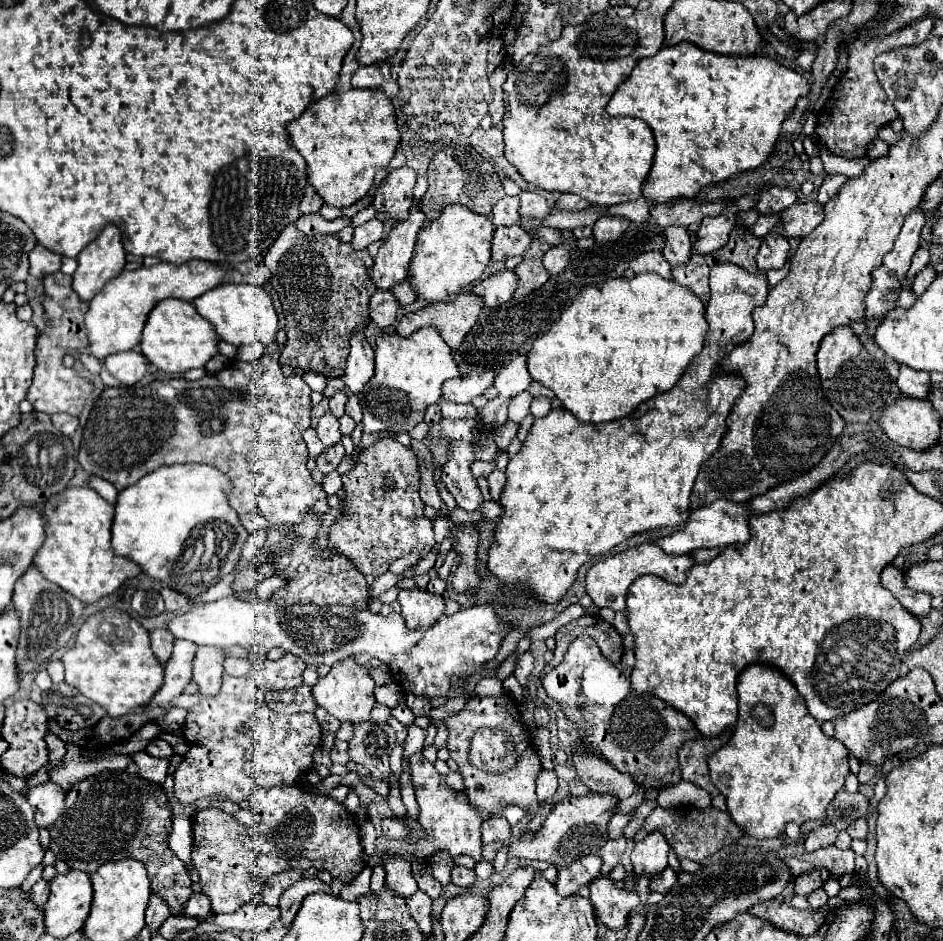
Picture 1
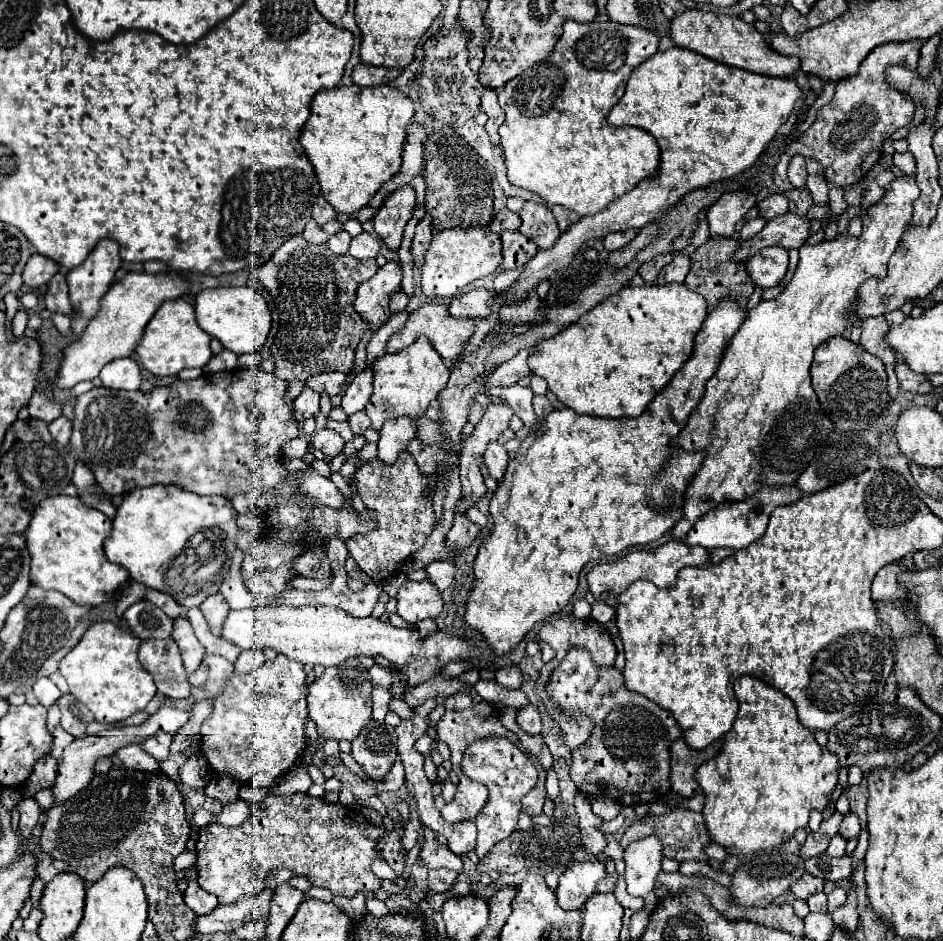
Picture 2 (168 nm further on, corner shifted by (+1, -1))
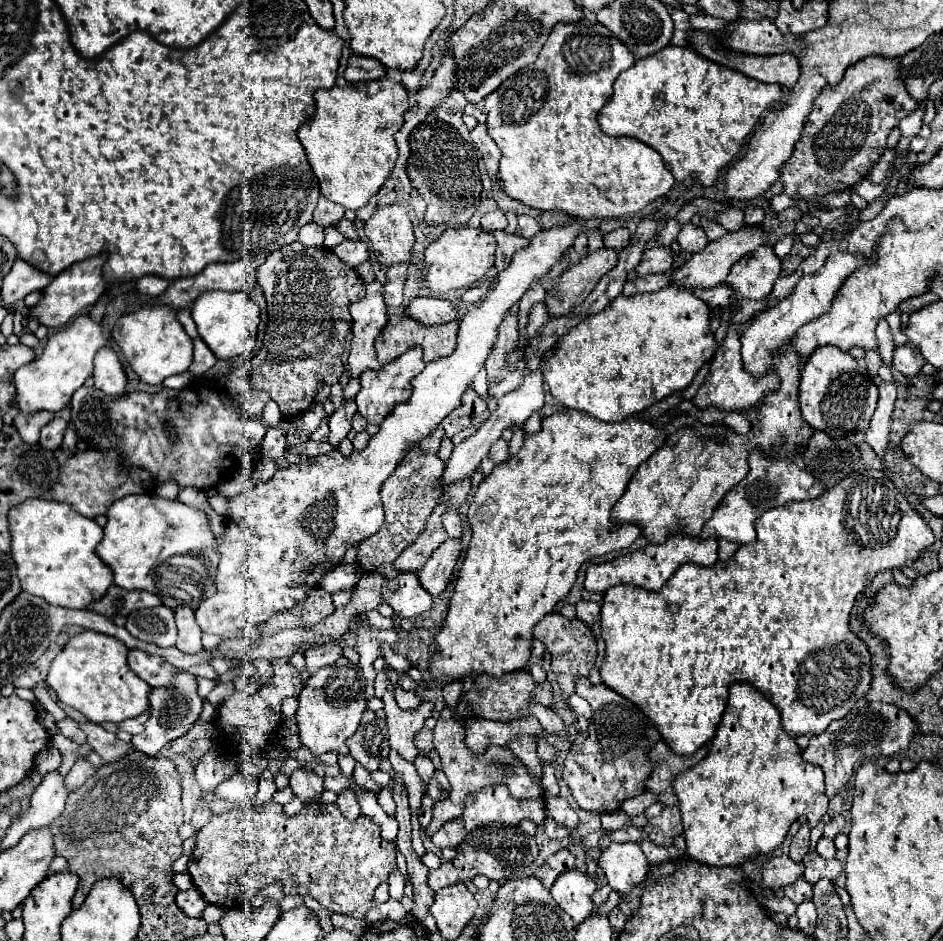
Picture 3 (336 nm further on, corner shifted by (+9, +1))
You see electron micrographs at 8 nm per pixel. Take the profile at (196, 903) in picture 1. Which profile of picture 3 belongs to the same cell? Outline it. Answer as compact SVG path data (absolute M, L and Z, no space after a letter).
M185 890L185 892L177 892L177 906L187 914L187 916L195 916L199 918L203 908L207 906L207 900L195 890Z

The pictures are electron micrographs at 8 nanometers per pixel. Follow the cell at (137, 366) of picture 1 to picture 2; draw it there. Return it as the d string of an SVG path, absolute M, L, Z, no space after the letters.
M119 358L103 366L99 372L103 386L121 388L121 390L139 390L141 370L133 358Z

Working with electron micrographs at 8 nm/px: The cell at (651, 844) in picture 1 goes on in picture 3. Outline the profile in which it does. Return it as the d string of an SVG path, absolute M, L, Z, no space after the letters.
M627 842L627 844L611 844L599 858L597 866L603 870L609 886L619 892L627 894L635 886L639 886L647 872L649 872L649 862L645 854L641 852L639 844Z

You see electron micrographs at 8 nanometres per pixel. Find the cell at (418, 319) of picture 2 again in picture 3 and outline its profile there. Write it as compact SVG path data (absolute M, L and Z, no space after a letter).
M403 314L391 316L389 324L383 328L383 332L377 336L375 340L375 350L377 350L377 360L379 364L387 364L395 358L399 358L403 352L407 352L413 346L421 346L423 348L423 356L425 356L425 364L429 364L431 360L439 360L443 356L449 356L455 350L455 340L457 340L457 328L459 322L447 322L447 324L439 324L439 326L423 326Z

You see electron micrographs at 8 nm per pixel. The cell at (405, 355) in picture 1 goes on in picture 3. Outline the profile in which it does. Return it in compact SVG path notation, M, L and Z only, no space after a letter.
M411 348L407 350L403 356L399 356L397 360L385 364L381 370L367 370L359 382L361 382L361 390L355 396L355 404L357 404L357 412L371 424L381 424L385 420L385 416L401 402L405 402L411 396L411 380L423 372L425 362L423 362L423 350L419 348Z

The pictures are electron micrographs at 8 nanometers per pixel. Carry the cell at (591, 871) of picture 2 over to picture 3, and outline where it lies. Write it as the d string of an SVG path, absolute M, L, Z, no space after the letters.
M577 870L563 872L551 886L551 896L555 902L573 918L575 924L581 924L585 918L593 914L593 892L597 890L595 878L581 874Z

